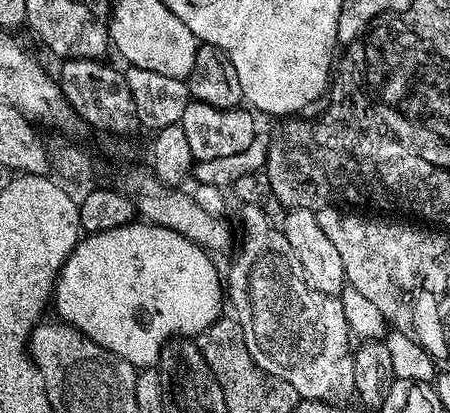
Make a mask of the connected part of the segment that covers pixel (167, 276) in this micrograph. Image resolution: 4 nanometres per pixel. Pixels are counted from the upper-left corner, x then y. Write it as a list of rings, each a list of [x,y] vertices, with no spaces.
[[[132,221],[113,229],[84,234],[80,238],[79,244],[73,249],[73,253],[66,255],[59,267],[59,277],[55,281],[53,292],[53,311],[55,307],[56,313],[59,314],[56,316],[62,322],[70,323],[85,337],[97,341],[97,345],[109,349],[109,353],[117,353],[117,357],[129,361],[137,369],[154,368],[159,362],[159,354],[163,352],[163,348],[167,346],[169,341],[176,337],[197,337],[202,331],[209,329],[209,325],[213,325],[224,314],[225,283],[221,278],[221,271],[215,268],[215,263],[210,258],[214,259],[204,248],[199,247],[181,233],[146,221]]]

